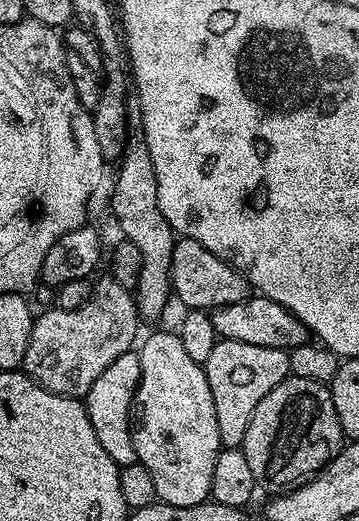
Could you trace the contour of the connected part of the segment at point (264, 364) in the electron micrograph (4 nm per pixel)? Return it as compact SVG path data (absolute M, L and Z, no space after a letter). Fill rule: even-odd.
M216 340L205 363L209 391L213 391L213 408L217 411L219 443L224 449L238 449L249 431L249 419L257 411L257 403L277 387L291 373L288 350L277 347L257 347L253 343Z

